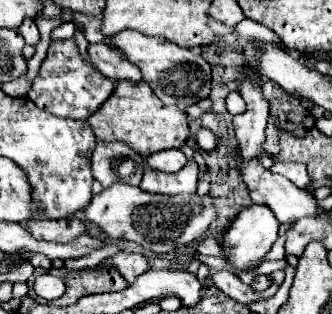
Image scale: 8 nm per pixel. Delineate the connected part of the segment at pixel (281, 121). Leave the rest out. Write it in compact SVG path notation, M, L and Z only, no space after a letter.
M266 80L262 84L262 94L270 102L270 118L266 126L266 144L264 150L274 156L278 154L278 132L288 130L296 136L304 136L314 126L314 116L306 110L298 98L286 94L278 84Z

